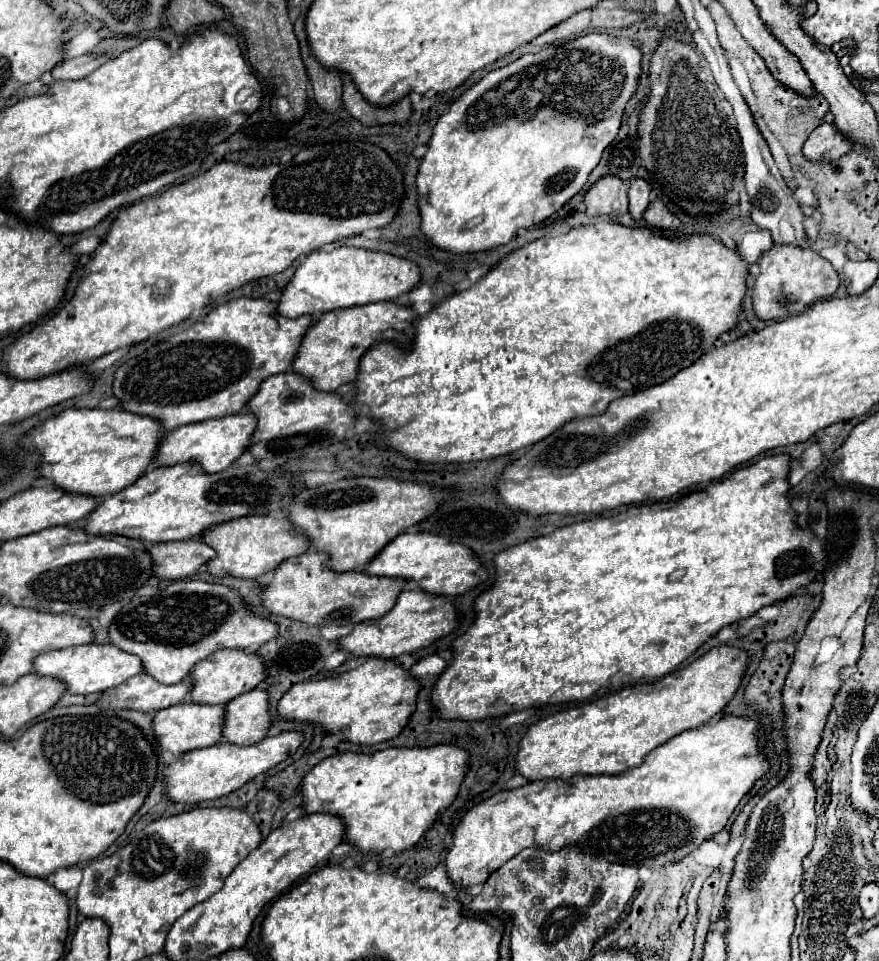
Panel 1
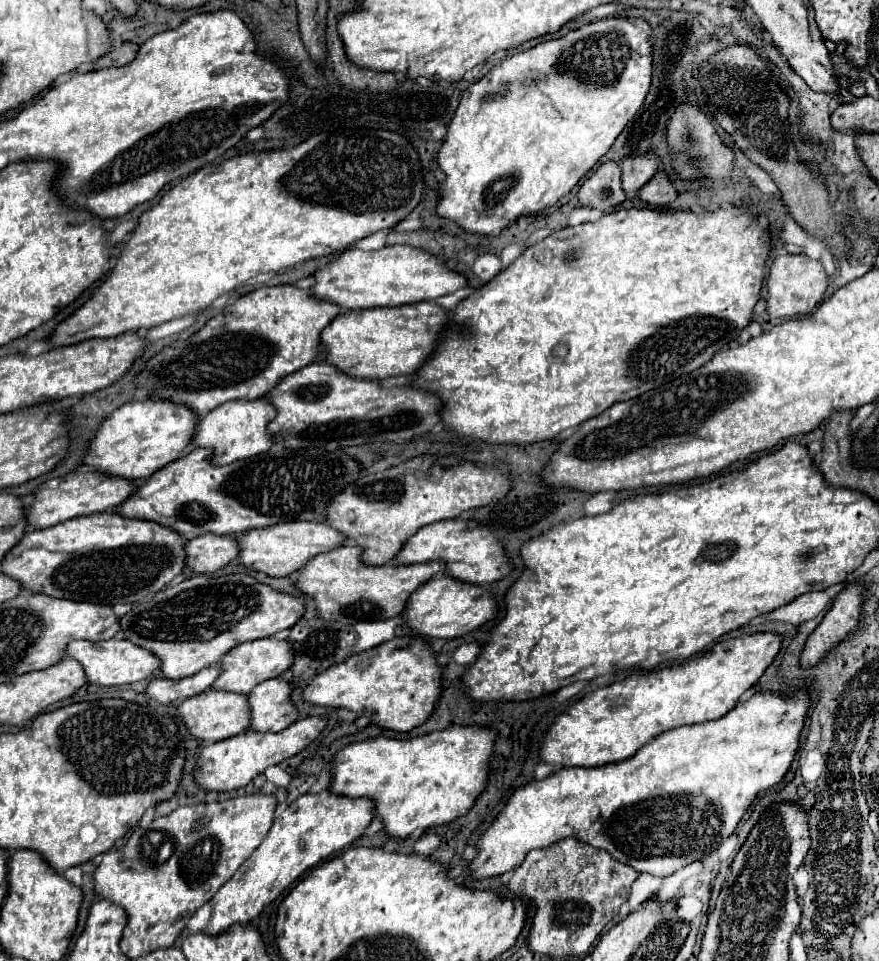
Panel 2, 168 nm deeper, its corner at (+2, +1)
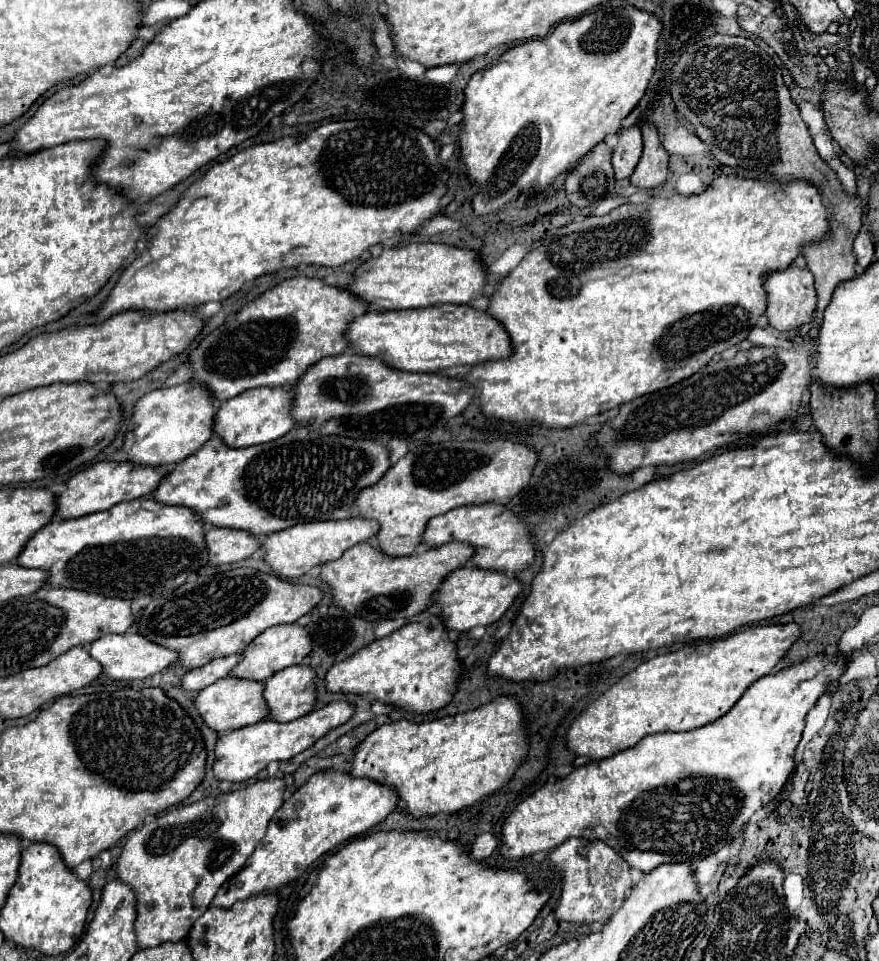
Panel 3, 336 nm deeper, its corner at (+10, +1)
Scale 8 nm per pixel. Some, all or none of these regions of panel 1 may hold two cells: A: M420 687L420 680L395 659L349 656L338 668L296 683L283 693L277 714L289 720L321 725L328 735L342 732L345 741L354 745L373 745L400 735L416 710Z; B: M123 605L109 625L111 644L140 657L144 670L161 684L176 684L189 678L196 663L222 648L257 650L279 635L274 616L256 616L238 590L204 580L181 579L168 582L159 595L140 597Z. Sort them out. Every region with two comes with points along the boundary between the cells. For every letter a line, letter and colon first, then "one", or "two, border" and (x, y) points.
A: one
B: one

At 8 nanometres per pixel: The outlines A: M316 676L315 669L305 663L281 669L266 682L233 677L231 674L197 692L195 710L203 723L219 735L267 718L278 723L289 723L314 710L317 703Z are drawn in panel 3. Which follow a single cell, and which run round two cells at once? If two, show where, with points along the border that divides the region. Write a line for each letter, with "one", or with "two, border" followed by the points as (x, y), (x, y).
A: two, border (265, 682), (263, 696), (268, 708), (268, 717)

